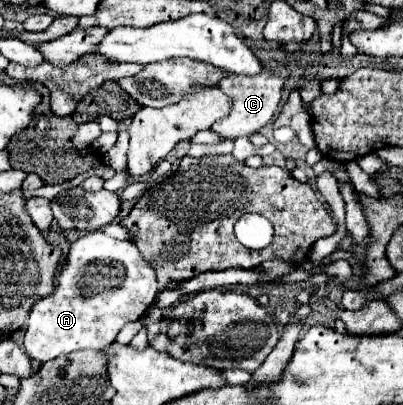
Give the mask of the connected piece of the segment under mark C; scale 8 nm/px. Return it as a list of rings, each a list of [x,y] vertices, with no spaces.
[[[269,62],[265,64],[265,72],[259,72],[257,76],[237,76],[233,72],[227,74],[227,78],[221,80],[221,90],[233,98],[233,108],[231,114],[221,118],[211,126],[219,136],[223,138],[239,138],[239,136],[249,136],[253,132],[259,132],[265,124],[269,124],[279,110],[279,100],[281,100],[281,90],[285,80],[289,78],[289,68],[285,64],[279,64],[277,68],[271,68]]]

